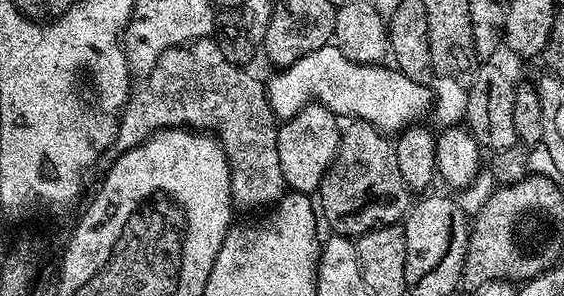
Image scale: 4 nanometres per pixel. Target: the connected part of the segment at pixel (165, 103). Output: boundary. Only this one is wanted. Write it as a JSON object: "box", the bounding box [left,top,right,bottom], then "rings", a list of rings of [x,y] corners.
{"box":[112,38,288,209],"rings":[[[213,38],[195,39],[189,45],[175,45],[168,51],[162,52],[151,71],[145,72],[141,76],[142,79],[133,84],[130,95],[126,98],[126,103],[122,106],[122,115],[118,119],[118,132],[114,135],[114,142],[112,144],[115,152],[121,153],[132,149],[136,145],[140,145],[150,135],[155,135],[158,131],[163,131],[165,127],[184,127],[187,129],[197,129],[202,133],[210,133],[216,136],[219,143],[221,143],[224,153],[228,157],[228,165],[230,166],[230,180],[232,181],[232,197],[235,204],[241,207],[262,207],[261,209],[269,208],[271,205],[278,202],[283,195],[287,194],[288,188],[284,179],[284,169],[280,169],[280,153],[278,152],[278,129],[280,126],[279,120],[276,118],[272,105],[269,103],[267,95],[267,84],[261,79],[258,80],[256,76],[250,72],[246,67],[238,67],[232,61],[228,61],[224,57],[224,53],[220,53],[217,42]]]}

